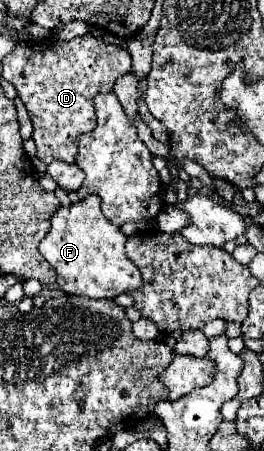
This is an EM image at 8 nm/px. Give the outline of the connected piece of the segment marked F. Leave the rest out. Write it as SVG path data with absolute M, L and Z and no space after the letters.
M98 195L76 201L70 207L58 207L50 221L48 235L40 241L42 257L54 267L58 287L68 295L90 299L114 299L128 289L140 289L142 277L138 267L124 251L126 235L118 225L104 219Z

